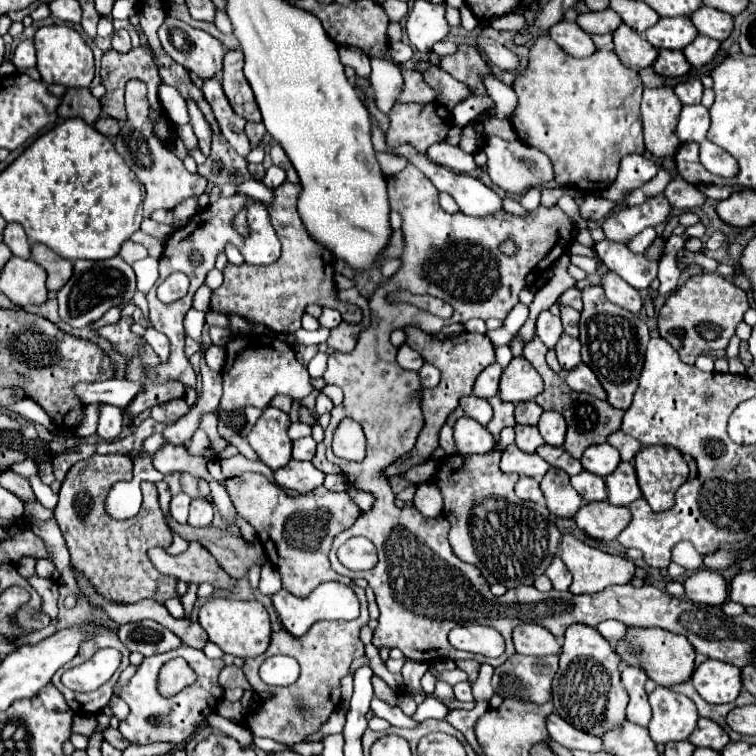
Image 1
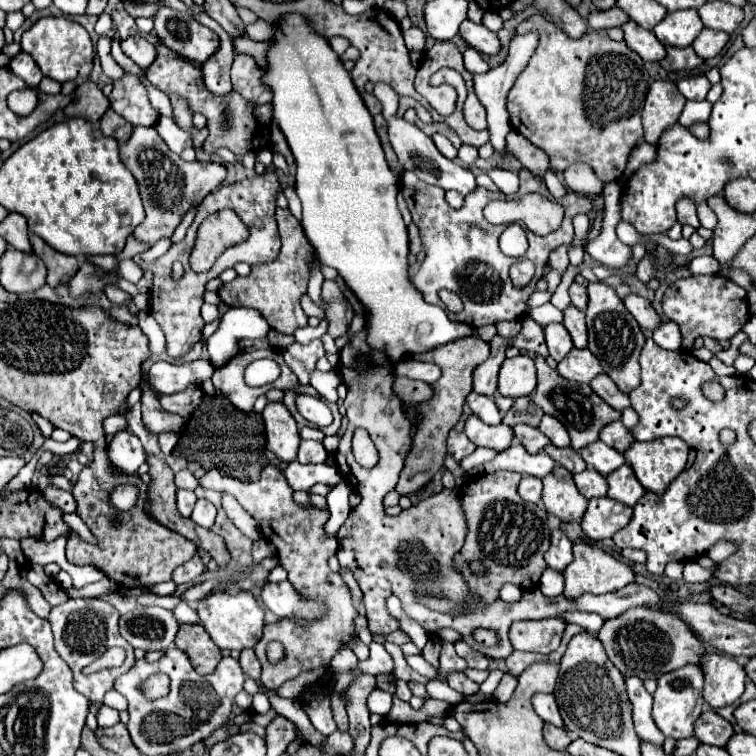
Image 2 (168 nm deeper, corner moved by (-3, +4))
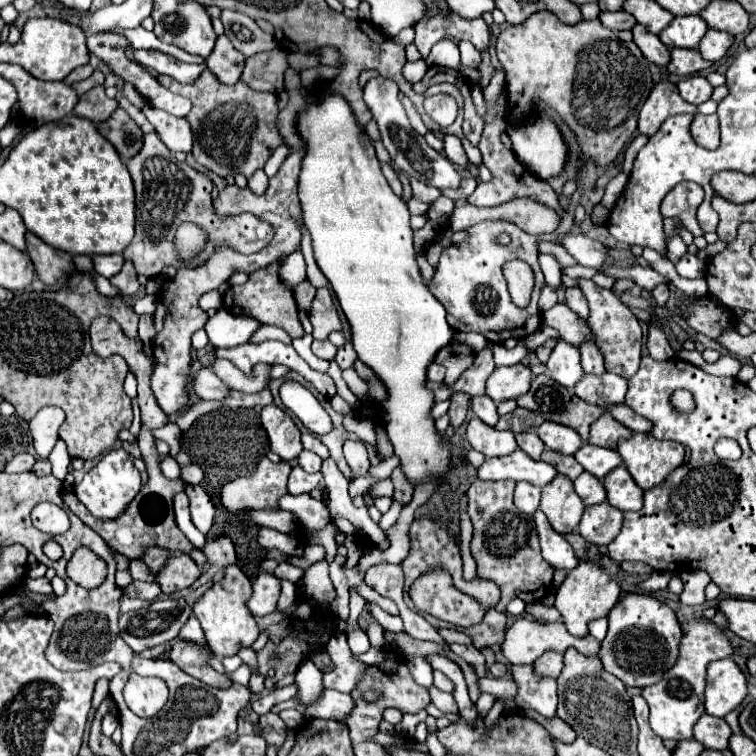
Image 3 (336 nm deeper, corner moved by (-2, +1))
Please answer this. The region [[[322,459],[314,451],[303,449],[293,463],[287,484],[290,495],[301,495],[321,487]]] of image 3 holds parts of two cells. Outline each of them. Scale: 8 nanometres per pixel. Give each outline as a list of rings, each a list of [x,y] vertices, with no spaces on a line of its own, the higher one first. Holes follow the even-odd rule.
[[[303,449],[300,452],[298,459],[296,459],[296,464],[298,464],[304,471],[309,473],[320,472],[322,468],[322,459],[314,453],[314,451]]]
[[[293,463],[288,479],[288,492],[294,496],[301,495],[301,493],[309,493],[322,485],[320,472],[309,473],[296,463]]]

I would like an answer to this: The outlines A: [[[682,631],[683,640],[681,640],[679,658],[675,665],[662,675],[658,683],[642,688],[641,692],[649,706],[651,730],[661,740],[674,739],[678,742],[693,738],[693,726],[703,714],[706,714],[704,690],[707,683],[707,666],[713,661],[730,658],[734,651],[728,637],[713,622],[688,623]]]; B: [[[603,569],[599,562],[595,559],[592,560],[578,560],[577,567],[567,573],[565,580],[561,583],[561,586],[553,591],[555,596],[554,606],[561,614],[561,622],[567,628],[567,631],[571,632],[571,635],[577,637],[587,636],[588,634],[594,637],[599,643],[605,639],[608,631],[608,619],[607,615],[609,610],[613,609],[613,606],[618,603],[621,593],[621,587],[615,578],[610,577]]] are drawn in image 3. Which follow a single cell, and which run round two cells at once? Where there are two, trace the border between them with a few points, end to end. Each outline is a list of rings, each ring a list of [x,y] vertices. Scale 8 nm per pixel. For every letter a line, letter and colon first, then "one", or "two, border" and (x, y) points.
A: one
B: two, border (606, 616), (593, 619), (586, 626), (588, 633)

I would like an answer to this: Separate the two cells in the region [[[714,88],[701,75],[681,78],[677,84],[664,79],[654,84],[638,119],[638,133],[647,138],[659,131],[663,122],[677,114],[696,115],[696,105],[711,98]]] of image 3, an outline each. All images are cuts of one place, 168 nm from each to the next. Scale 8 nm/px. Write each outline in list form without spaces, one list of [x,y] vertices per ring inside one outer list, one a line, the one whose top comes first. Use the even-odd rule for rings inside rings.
[[[697,74],[681,78],[681,81],[676,85],[681,98],[695,105],[700,105],[700,103],[710,99],[714,91],[707,78]]]
[[[664,79],[654,84],[638,119],[638,133],[647,138],[659,131],[663,122],[677,114],[696,115],[696,105],[681,98],[676,84]]]

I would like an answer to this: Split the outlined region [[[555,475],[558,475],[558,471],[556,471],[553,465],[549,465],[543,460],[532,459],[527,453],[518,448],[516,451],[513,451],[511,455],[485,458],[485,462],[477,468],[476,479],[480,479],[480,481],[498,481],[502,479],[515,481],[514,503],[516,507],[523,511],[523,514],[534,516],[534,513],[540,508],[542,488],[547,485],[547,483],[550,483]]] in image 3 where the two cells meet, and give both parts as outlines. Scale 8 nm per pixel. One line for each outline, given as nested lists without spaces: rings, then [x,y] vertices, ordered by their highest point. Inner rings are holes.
[[[518,448],[511,455],[485,458],[485,462],[477,468],[476,479],[480,481],[511,479],[515,482],[529,482],[543,488],[552,481],[555,475],[558,475],[558,471],[553,465],[543,460],[532,459]]]
[[[518,481],[514,489],[514,503],[523,514],[534,516],[540,508],[542,488],[529,482]]]

